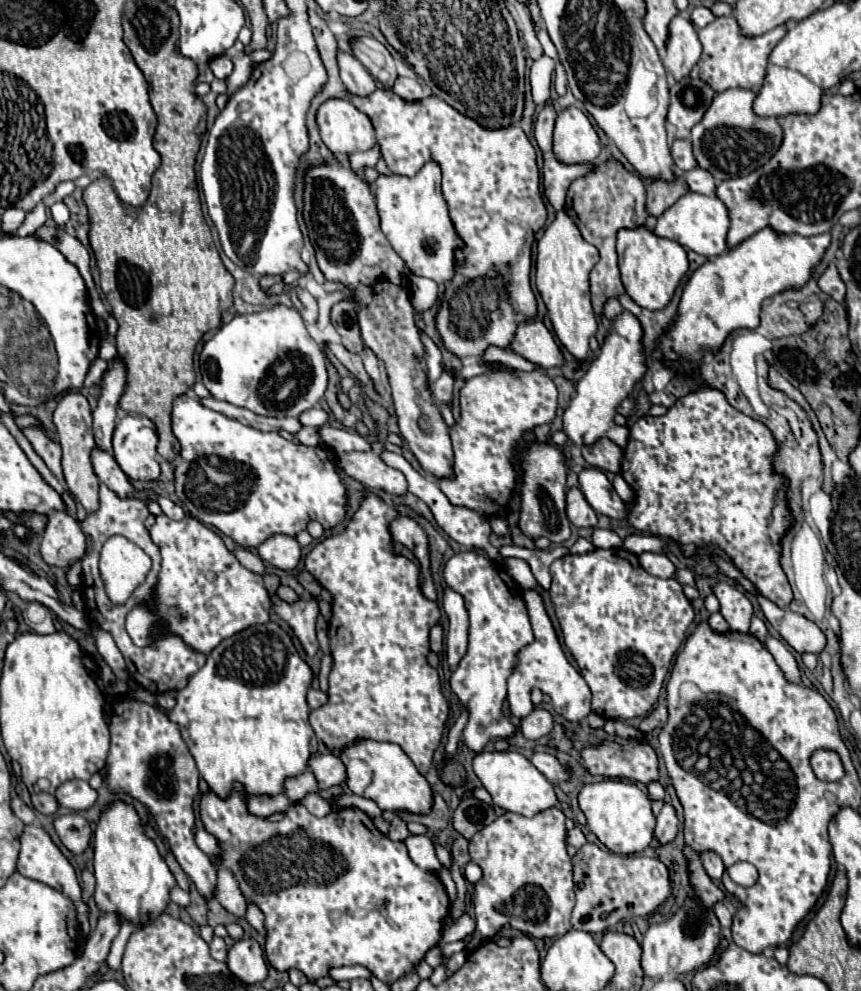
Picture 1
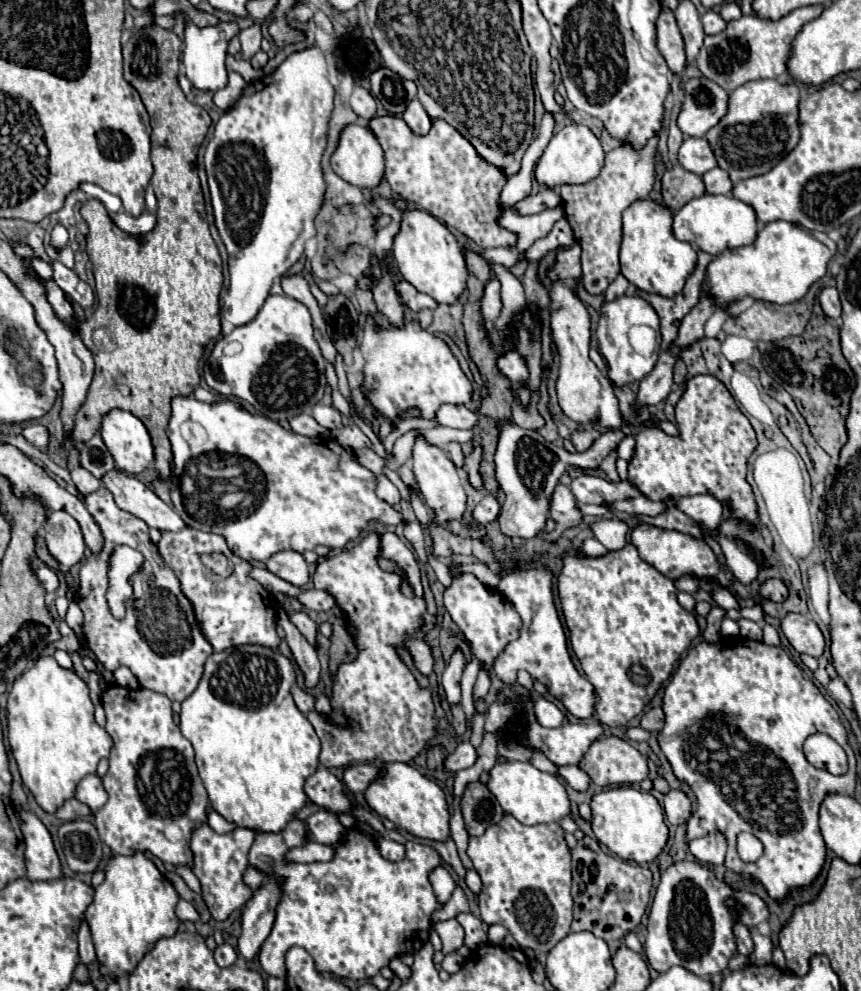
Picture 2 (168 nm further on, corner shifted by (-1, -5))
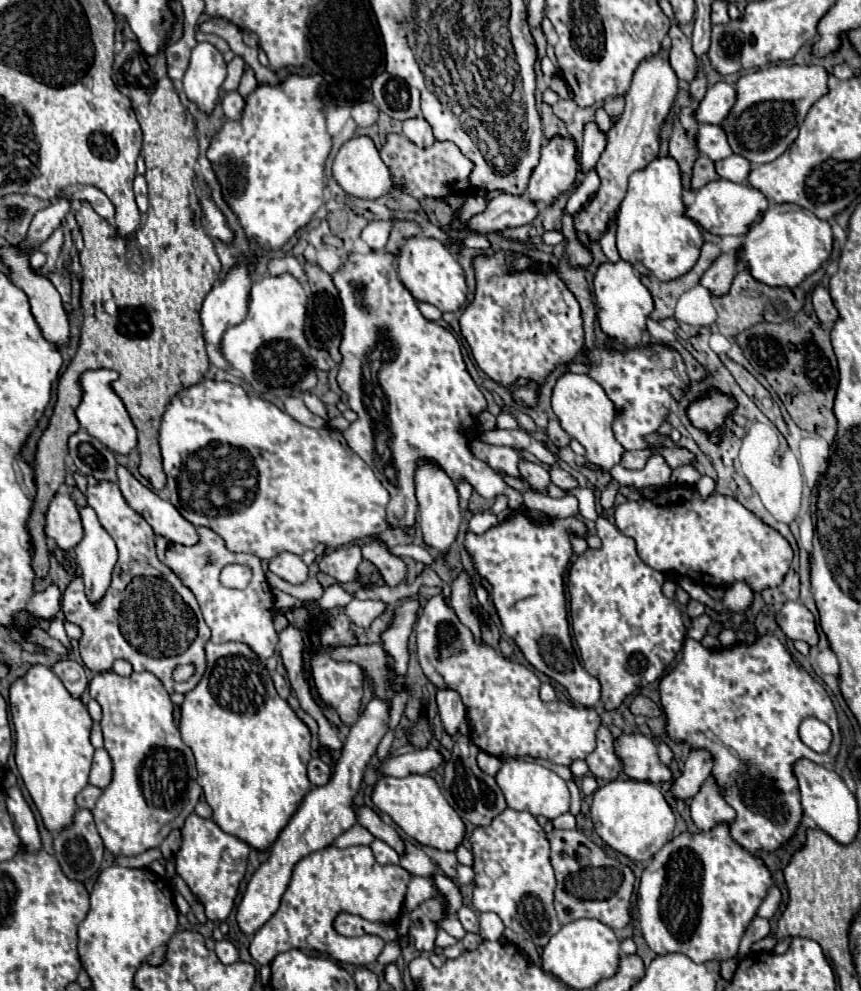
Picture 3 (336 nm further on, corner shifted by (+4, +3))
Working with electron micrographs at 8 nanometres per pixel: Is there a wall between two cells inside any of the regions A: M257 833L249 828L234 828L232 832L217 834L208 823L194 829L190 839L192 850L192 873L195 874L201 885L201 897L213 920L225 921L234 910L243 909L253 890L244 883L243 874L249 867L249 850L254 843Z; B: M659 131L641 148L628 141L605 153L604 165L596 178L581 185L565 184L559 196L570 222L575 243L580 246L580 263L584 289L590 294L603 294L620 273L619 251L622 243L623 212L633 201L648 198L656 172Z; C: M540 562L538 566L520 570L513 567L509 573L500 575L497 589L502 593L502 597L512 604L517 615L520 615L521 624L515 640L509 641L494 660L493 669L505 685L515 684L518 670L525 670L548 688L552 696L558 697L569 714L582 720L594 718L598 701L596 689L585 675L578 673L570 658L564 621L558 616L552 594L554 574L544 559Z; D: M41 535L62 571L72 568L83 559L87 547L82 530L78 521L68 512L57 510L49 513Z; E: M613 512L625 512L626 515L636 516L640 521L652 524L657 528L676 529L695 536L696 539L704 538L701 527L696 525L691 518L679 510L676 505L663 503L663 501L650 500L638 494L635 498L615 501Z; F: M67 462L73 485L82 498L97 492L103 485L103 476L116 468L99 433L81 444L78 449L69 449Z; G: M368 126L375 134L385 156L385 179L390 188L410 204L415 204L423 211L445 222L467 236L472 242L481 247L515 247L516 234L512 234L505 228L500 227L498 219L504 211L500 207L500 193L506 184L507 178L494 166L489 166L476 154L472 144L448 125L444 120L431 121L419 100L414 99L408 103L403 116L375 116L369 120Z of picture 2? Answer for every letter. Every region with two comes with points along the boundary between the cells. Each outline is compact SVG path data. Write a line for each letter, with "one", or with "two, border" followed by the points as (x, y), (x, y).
A: one
B: one
C: one
D: one
E: two, border (668, 508), (655, 516), (640, 515), (638, 517)
F: two, border (78, 449), (79, 464), (101, 481)
G: two, border (401, 116), (403, 121), (416, 134), (426, 134), (432, 121)

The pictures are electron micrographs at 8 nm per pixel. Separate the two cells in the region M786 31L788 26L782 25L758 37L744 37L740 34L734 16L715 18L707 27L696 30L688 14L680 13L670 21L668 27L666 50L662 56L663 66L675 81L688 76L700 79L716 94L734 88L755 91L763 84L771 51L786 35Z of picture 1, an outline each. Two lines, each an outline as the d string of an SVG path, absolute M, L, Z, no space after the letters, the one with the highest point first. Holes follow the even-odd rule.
M680 13L670 21L665 48L662 62L666 72L673 75L675 81L690 76L700 59L702 46L687 13Z
M734 16L715 18L713 23L697 30L702 52L699 61L690 71L690 77L707 83L716 94L734 88L755 91L763 84L771 51L786 35L786 31L788 26L782 25L758 37L744 37L740 34Z

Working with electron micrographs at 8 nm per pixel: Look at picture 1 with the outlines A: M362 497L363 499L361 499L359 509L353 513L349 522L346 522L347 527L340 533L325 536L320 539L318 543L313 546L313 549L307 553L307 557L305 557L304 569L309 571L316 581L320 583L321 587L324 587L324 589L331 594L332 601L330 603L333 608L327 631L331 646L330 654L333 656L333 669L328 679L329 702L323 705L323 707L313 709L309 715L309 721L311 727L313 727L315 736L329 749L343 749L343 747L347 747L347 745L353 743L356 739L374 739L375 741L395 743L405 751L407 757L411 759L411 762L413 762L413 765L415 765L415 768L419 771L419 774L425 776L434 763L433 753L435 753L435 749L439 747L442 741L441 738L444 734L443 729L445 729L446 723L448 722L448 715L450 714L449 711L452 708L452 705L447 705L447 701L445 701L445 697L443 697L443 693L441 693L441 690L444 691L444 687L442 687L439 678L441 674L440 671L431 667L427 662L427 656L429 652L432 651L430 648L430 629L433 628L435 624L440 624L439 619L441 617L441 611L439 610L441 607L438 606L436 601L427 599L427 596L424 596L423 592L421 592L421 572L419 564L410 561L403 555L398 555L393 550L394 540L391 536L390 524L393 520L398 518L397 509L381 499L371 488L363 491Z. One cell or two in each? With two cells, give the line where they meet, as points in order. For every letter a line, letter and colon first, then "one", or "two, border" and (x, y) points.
A: one

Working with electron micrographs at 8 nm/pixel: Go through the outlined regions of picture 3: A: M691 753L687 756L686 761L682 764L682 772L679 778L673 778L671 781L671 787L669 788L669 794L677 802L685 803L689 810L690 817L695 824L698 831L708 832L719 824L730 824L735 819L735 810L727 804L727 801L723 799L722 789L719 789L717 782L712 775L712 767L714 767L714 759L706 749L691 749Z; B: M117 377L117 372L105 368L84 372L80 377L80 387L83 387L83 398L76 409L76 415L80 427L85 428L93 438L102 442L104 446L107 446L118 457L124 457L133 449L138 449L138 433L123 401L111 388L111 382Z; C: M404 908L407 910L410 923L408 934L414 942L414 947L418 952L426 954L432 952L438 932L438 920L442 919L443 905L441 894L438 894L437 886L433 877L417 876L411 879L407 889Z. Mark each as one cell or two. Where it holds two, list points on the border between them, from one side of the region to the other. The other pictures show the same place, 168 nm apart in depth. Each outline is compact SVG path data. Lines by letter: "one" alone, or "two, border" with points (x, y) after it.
A: two, border (711, 775), (702, 783), (698, 791), (688, 802)
B: one
C: two, border (437, 894), (424, 900), (408, 913)

